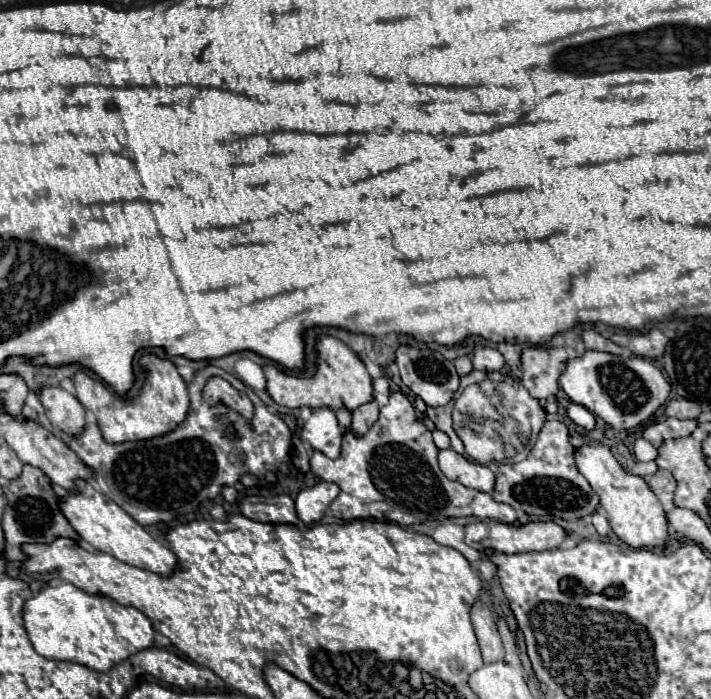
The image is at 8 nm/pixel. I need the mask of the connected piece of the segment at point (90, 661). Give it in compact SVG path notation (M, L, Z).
M59 581L45 585L25 601L25 629L41 657L75 661L95 671L107 671L129 655L153 645L153 623L135 607L123 607L103 595L87 595L75 585Z

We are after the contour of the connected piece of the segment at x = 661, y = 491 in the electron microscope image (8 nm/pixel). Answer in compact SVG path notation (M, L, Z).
M659 469L653 475L645 475L645 481L655 495L673 495L675 493L675 479L665 469Z

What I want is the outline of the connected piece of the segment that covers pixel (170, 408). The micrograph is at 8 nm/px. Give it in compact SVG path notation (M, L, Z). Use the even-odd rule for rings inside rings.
M145 353L139 359L141 367L145 369L147 377L137 397L121 399L119 395L111 393L97 377L89 377L87 373L79 371L73 375L73 385L77 391L77 399L81 405L95 413L101 433L107 443L123 443L123 441L139 441L149 437L159 437L175 429L187 415L189 409L189 395L187 385L177 373L177 367L169 359L161 359L155 353Z

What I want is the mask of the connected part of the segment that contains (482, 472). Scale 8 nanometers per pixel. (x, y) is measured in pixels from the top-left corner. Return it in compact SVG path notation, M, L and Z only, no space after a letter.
M439 449L439 467L447 479L459 481L465 487L491 493L495 485L495 473L481 463L475 463L471 459L465 459L463 455L449 449Z

